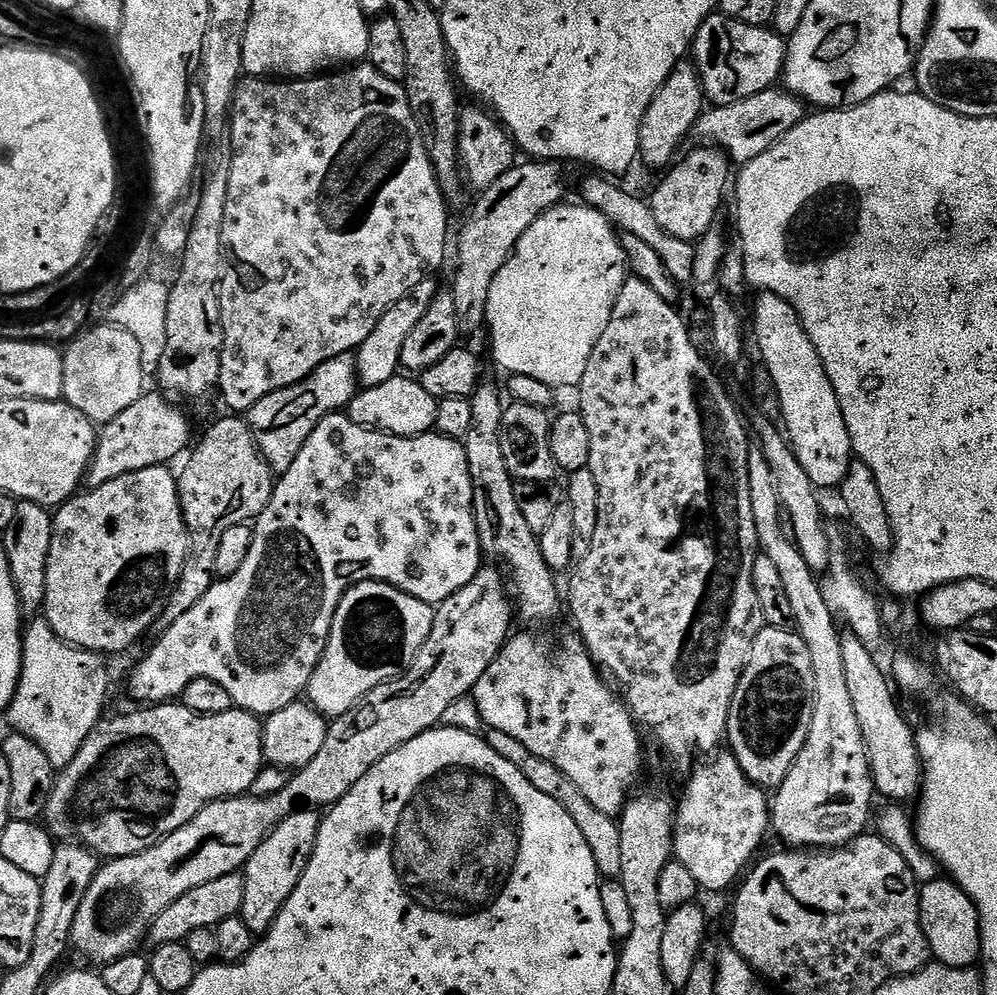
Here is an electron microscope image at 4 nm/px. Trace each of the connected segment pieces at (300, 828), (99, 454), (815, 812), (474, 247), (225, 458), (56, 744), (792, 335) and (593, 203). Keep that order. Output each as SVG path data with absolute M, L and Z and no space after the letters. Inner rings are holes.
M311 807L301 808L282 818L282 822L278 822L276 829L261 842L258 850L254 850L254 854L244 865L242 875L246 882L246 894L242 897L239 917L246 922L246 926L250 926L253 934L269 932L282 906L286 906L290 894L294 894L314 854L321 819L321 813Z
M159 390L145 391L118 418L99 429L96 438L96 452L88 468L86 484L89 489L102 486L122 474L134 470L146 470L171 465L175 456L183 457L189 451L192 440L192 424L179 403L173 402ZM185 451L185 452L184 452ZM184 452L184 453L183 453Z
M759 446L751 447L748 451L748 470L750 483L750 502L753 507L754 515L754 530L758 530L758 542L760 543L760 552L766 558L771 558L774 561L774 567L778 570L778 575L782 581L782 587L786 590L786 598L790 601L790 610L794 621L794 630L802 638L802 642L806 642L806 650L810 650L810 662L814 665L814 718L810 722L810 734L806 738L806 746L802 746L802 754L798 754L798 758L794 762L794 766L790 770L790 774L786 774L786 778L780 784L780 787L775 789L774 795L770 800L770 828L773 833L777 832L782 839L785 840L785 845L791 846L796 850L827 850L829 848L842 848L846 844L851 844L858 837L865 835L867 826L870 824L870 817L873 815L874 807L872 808L872 796L874 797L874 785L872 782L872 771L868 765L868 751L864 745L862 738L862 726L858 726L858 717L854 714L854 705L850 702L850 694L846 690L846 673L842 670L842 628L839 628L837 617L834 615L834 609L828 602L825 589L820 588L817 573L812 571L810 566L806 566L806 558L802 558L802 554L798 550L795 541L786 538L783 524L786 521L782 511L782 505L778 498L777 486L774 484L773 471L770 470L770 464L762 454Z
M520 162L506 170L498 182L479 193L480 201L472 208L472 217L460 232L460 261L452 276L450 291L454 294L454 310L460 316L463 331L476 332L485 327L490 302L490 286L498 278L498 270L518 246L522 234L534 226L542 214L565 199L564 176L556 162Z
M224 414L221 420L213 422L198 444L183 461L184 469L178 472L180 509L188 531L188 557L180 581L176 583L176 592L164 608L162 620L165 625L182 618L182 614L186 614L186 610L210 590L217 579L214 561L223 536L234 526L255 521L262 510L266 510L274 487L272 467L258 450L247 419Z
M36 619L24 632L20 681L6 719L13 733L35 742L50 758L50 766L59 770L74 762L74 754L82 750L82 742L105 715L108 664L101 653L67 644L54 634L47 620Z
M760 292L757 297L756 305L752 308L752 320L750 316L750 328L751 331L752 328L756 331L756 344L760 347L761 358L764 359L761 360L763 367L768 369L770 378L774 378L774 386L778 386L780 415L788 443L791 444L798 462L802 462L802 470L806 470L806 475L817 490L839 489L850 470L854 453L840 399L838 394L834 394L834 386L830 386L830 378L822 366L820 351L816 349L814 342L810 342L804 324L798 318L794 306L786 302L786 298L778 298L778 294L769 292Z
M588 175L592 176L586 177L580 184L581 197L579 196L579 199L587 207L602 213L612 223L613 228L621 233L634 234L637 238L642 238L642 242L648 243L658 253L658 258L662 258L666 270L670 270L670 278L674 278L677 284L681 286L691 285L694 281L694 258L696 257L693 241L674 238L674 234L662 230L662 226L658 226L658 218L654 218L654 210L647 199L639 200L634 193L619 188L612 181L615 179L609 178L607 175Z

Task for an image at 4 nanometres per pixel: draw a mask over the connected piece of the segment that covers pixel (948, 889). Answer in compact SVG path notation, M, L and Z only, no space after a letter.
M941 878L921 887L920 921L935 963L951 968L971 968L981 963L980 915L974 902L952 879Z

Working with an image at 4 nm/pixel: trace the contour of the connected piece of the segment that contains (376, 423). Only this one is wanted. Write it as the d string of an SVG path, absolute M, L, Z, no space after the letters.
M404 374L377 388L361 387L346 409L346 415L358 426L391 436L425 436L435 429L437 414L438 401L422 390L419 379Z

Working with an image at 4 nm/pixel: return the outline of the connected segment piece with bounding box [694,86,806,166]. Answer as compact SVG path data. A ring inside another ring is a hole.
M773 86L762 94L754 94L730 106L709 107L696 123L694 136L700 139L697 141L715 146L725 153L733 165L743 166L758 158L758 154L766 154L766 150L773 148L782 137L790 134L790 130L794 130L794 126L803 122L805 115L804 101L787 90Z

